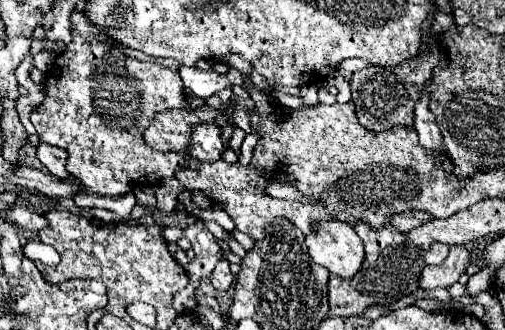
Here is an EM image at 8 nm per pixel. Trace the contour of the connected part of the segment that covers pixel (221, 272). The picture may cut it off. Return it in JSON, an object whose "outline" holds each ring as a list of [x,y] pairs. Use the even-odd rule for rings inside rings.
{"outline":[[[221,259],[221,261],[217,263],[217,267],[215,267],[213,275],[211,275],[211,283],[213,283],[213,287],[215,287],[217,291],[227,291],[227,289],[231,287],[233,275],[231,275],[231,271],[229,271],[227,259]]]}

